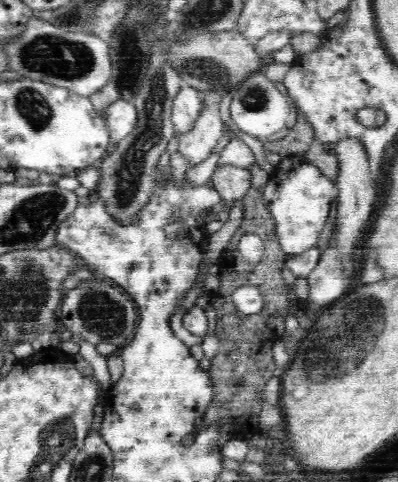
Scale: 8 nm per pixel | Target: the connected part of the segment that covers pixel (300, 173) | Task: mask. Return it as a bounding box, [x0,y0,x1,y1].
[263,156,339,256]

